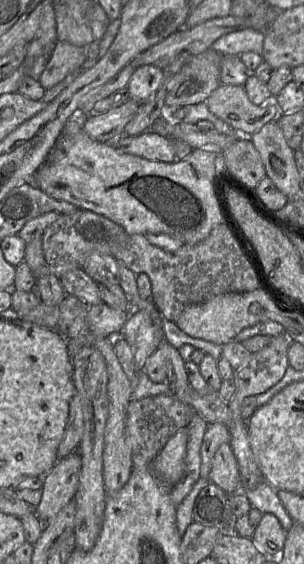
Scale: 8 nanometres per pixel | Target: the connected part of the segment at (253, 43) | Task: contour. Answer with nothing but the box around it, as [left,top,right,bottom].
[210,28,264,56]

